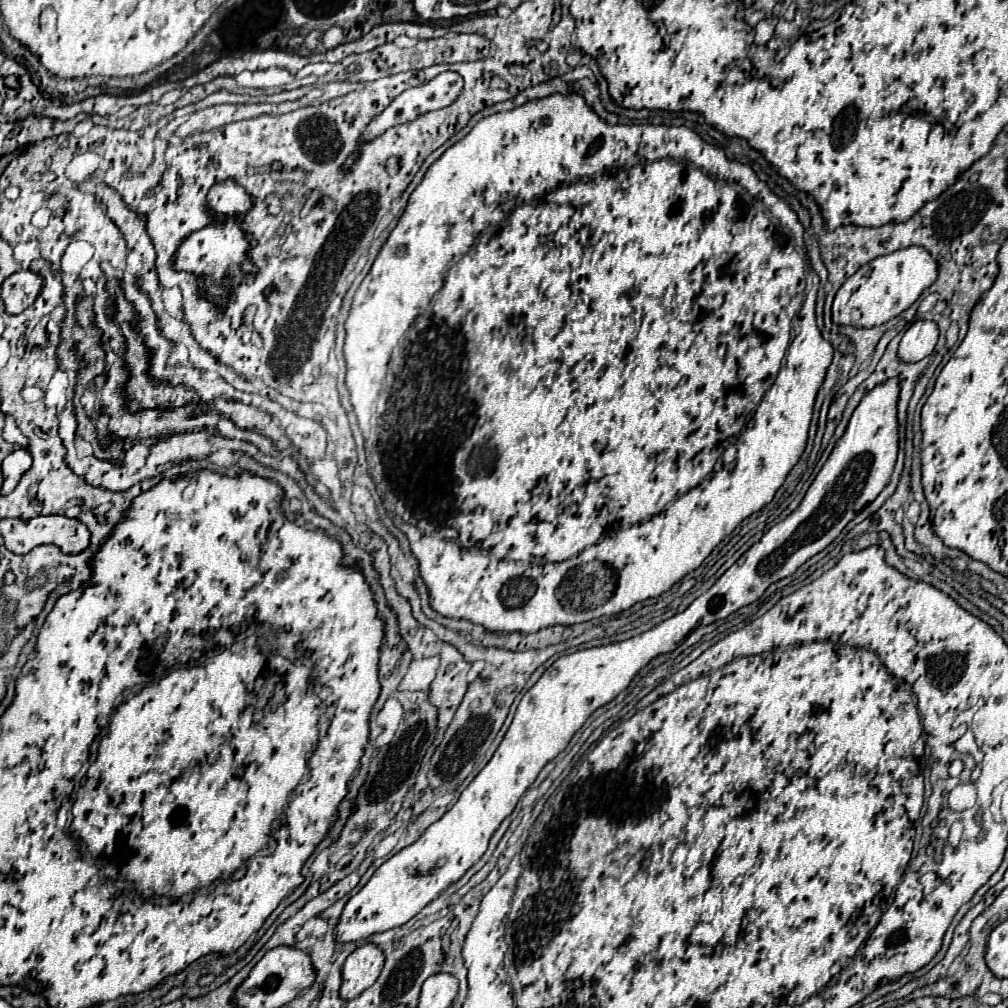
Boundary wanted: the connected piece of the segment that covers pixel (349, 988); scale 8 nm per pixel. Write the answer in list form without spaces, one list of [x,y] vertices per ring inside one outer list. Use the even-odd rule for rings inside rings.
[[[367,943],[363,947],[357,947],[343,963],[343,983],[339,989],[339,997],[349,1001],[359,997],[365,989],[369,989],[377,981],[383,969],[383,961],[385,957],[377,945]]]

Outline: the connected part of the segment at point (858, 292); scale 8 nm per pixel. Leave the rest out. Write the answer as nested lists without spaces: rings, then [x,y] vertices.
[[[907,247],[889,255],[877,257],[867,265],[859,267],[835,295],[833,301],[833,323],[851,327],[875,327],[897,317],[909,309],[919,295],[931,287],[937,279],[937,261],[923,247]]]

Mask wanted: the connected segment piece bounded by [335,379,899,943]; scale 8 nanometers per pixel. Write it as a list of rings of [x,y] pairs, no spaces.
[[[897,379],[881,383],[869,391],[853,413],[845,435],[837,441],[827,463],[815,477],[801,505],[781,523],[771,527],[759,543],[755,543],[741,559],[725,571],[725,575],[683,613],[663,621],[661,625],[621,643],[593,647],[559,657],[541,679],[523,695],[513,723],[491,761],[467,785],[457,803],[435,821],[415,843],[385,861],[367,885],[353,895],[335,927],[335,939],[341,943],[361,941],[373,933],[401,927],[415,917],[427,903],[439,897],[449,885],[457,883],[465,871],[487,851],[491,835],[501,821],[511,815],[521,795],[537,779],[539,771],[553,761],[583,727],[587,717],[613,701],[627,689],[631,679],[651,659],[671,653],[699,625],[709,625],[729,617],[733,611],[757,601],[765,589],[793,575],[807,559],[823,551],[845,525],[869,505],[889,483],[898,454]]]

